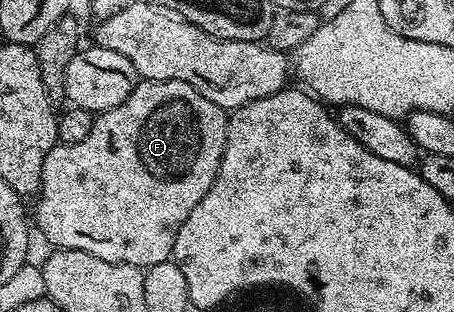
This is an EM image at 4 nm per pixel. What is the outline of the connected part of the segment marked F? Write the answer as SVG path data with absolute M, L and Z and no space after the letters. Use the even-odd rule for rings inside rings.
M143 79L136 82L133 93L129 93L129 97L125 97L125 101L121 101L121 105L94 116L91 132L89 137L85 137L85 141L59 143L45 157L44 168L41 169L40 187L37 198L34 200L34 202L36 201L35 215L33 211L34 226L36 223L40 233L49 242L55 243L51 245L56 248L65 251L93 253L93 257L101 257L101 261L128 263L140 269L148 269L159 262L170 260L175 253L175 238L181 225L189 217L189 213L193 213L197 201L201 201L201 197L205 197L205 193L209 193L209 189L217 177L227 140L228 118L228 112L224 108L213 105L213 101L201 97L201 93L197 93L197 89L193 89L193 85L189 85L185 81Z

